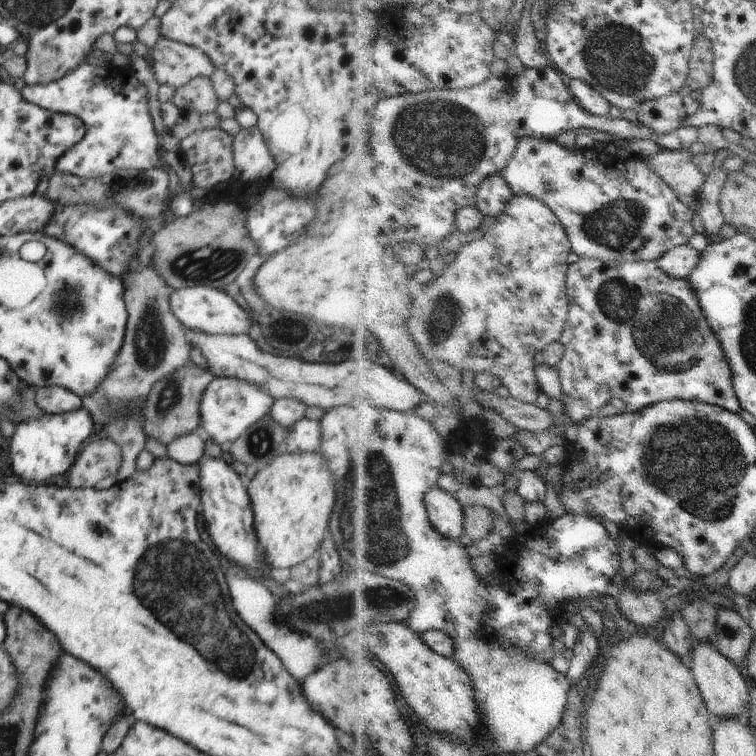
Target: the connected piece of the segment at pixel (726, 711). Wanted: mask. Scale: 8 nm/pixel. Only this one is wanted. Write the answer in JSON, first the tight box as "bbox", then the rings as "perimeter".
{"bbox":[693,641,750,717],"perimeter":[[[702,641],[699,647],[693,652],[693,666],[695,677],[701,686],[702,694],[709,704],[712,714],[722,717],[742,716],[744,708],[750,708],[750,686],[740,672],[740,668],[717,646],[716,641]]]}

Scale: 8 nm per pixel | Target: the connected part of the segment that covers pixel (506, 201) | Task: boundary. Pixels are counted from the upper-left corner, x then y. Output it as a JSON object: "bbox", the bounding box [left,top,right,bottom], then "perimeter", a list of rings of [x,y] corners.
{"bbox":[477,173,515,217],"perimeter":[[[496,173],[489,176],[482,184],[477,206],[486,216],[500,217],[508,210],[515,196],[513,186],[510,186],[506,175]]]}

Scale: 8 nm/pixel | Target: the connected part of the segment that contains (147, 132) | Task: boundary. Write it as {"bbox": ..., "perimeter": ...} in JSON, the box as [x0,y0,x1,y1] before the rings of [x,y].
{"bbox":[21,63,160,179],"perimeter":[[[81,63],[57,81],[22,88],[21,95],[29,103],[78,117],[87,128],[84,138],[58,159],[56,170],[89,179],[118,169],[150,170],[160,166],[158,135],[148,109],[150,94],[134,74],[134,70],[125,68]]]}

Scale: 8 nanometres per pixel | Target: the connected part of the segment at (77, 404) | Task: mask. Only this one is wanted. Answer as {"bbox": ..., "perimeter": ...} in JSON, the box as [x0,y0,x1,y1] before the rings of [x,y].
{"bbox":[37,387,83,415],"perimeter":[[[37,387],[38,406],[44,413],[59,415],[74,412],[83,406],[81,396],[62,387]]]}

